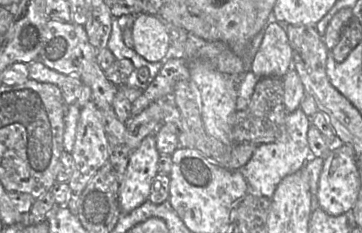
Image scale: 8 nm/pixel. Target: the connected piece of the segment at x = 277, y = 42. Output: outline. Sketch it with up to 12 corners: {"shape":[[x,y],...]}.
{"shape":[[276,20],[264,37],[250,71],[282,78],[292,68],[292,48]]}

